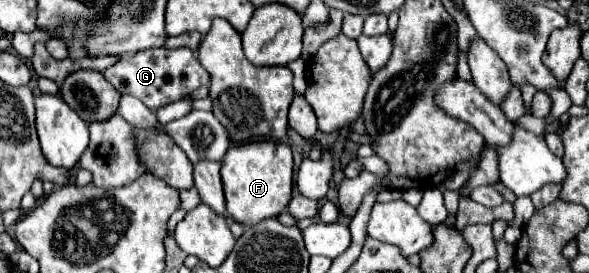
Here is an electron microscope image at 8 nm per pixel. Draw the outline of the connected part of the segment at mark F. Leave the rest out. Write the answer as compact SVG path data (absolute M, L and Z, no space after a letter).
M255 142L229 148L223 158L221 180L225 190L227 214L245 226L277 218L293 198L293 154L283 142Z

